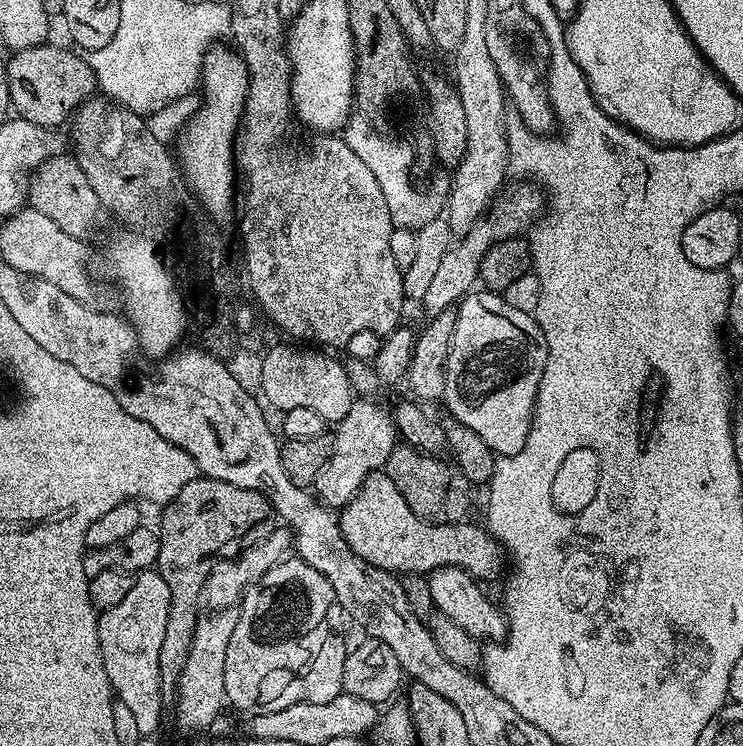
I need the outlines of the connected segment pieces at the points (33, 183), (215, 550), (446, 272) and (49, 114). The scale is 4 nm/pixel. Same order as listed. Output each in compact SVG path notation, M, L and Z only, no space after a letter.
M61 154L51 156L48 161L32 173L28 181L27 203L34 210L46 214L70 238L87 241L100 228L106 217L105 209L98 202L98 194L90 190L90 182L86 182L86 174L82 170L79 159L75 155Z
M197 475L196 479L186 482L182 490L167 504L163 505L160 516L160 549L154 568L170 586L170 614L166 618L166 634L162 637L162 647L158 653L158 674L160 675L160 695L165 698L172 698L176 695L176 687L182 678L182 669L186 667L186 658L190 658L190 642L193 641L196 615L200 609L200 595L204 584L208 581L208 572L200 569L200 563L207 556L216 556L223 548L231 546L235 540L240 540L255 524L263 522L267 516L273 515L272 505L263 492L255 488L239 488L231 485L230 482L212 480L205 475Z
M518 182L518 185L509 185L490 206L490 211L485 213L467 231L466 235L459 237L448 252L442 263L438 266L437 274L433 277L433 282L426 290L420 301L420 307L425 312L427 319L437 317L446 309L453 307L458 301L462 300L477 283L479 279L482 258L493 248L494 245L503 240L510 240L527 233L535 222L541 217L546 206L546 196L539 185L531 182Z
M45 42L27 48L21 52L12 52L7 57L6 63L8 66L8 99L11 107L14 109L15 115L19 119L26 122L34 122L43 128L61 127L60 123L67 121L69 117L75 113L76 109L84 103L85 100L91 100L94 93L97 91L96 79L90 70L87 59L83 55L77 54L75 51L67 52L64 48L59 48L53 42Z

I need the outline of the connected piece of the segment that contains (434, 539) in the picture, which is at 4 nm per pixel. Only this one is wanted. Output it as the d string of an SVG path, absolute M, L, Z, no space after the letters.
M387 471L370 473L351 502L339 509L338 519L346 546L375 568L393 574L427 574L436 568L463 568L477 582L505 575L506 553L487 527L479 528L469 522L432 524L424 520L406 506L406 498L390 482Z

